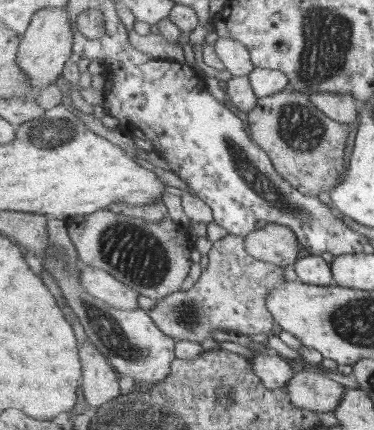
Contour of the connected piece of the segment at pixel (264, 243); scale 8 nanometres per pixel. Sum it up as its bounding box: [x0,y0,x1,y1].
[245,224,300,268]

